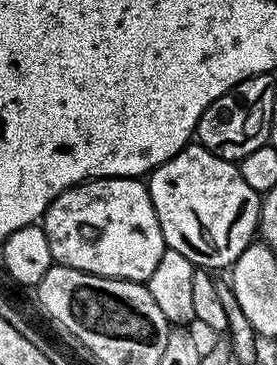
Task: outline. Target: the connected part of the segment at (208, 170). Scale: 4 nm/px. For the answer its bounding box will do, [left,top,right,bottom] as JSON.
[148,144,259,270]

